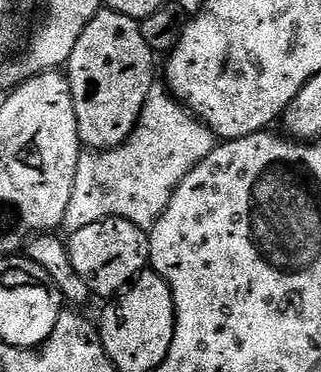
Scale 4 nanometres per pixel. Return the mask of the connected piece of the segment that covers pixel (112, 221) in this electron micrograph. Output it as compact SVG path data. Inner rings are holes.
M108 218L84 226L84 230L69 233L68 247L72 258L72 270L88 282L88 290L95 297L114 298L130 287L150 262L150 238L147 229L136 226L124 218Z

